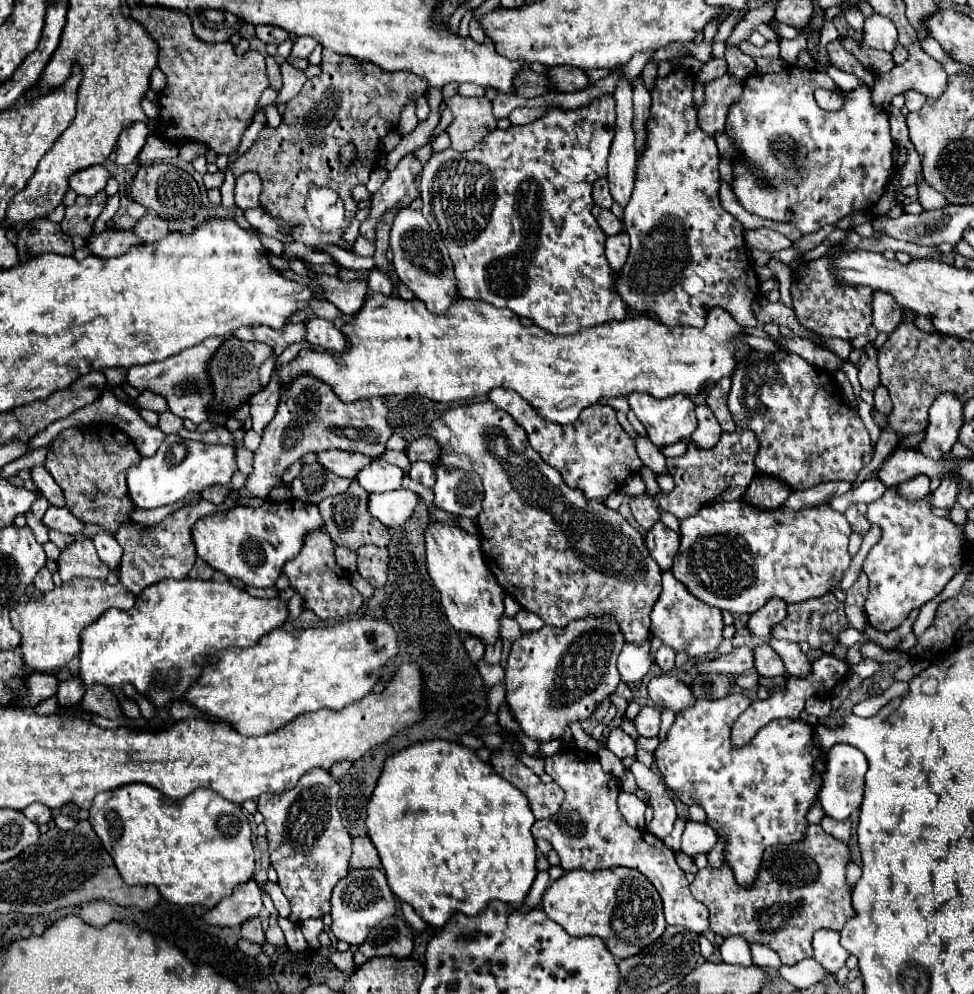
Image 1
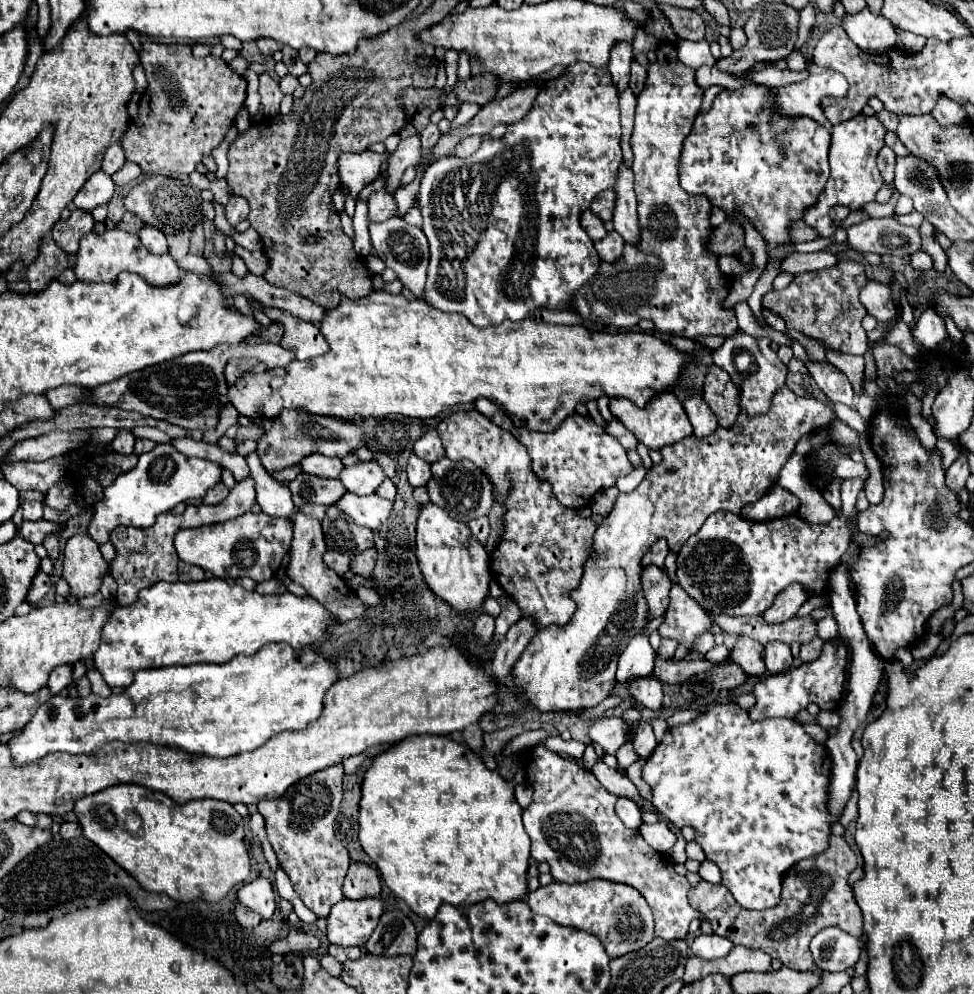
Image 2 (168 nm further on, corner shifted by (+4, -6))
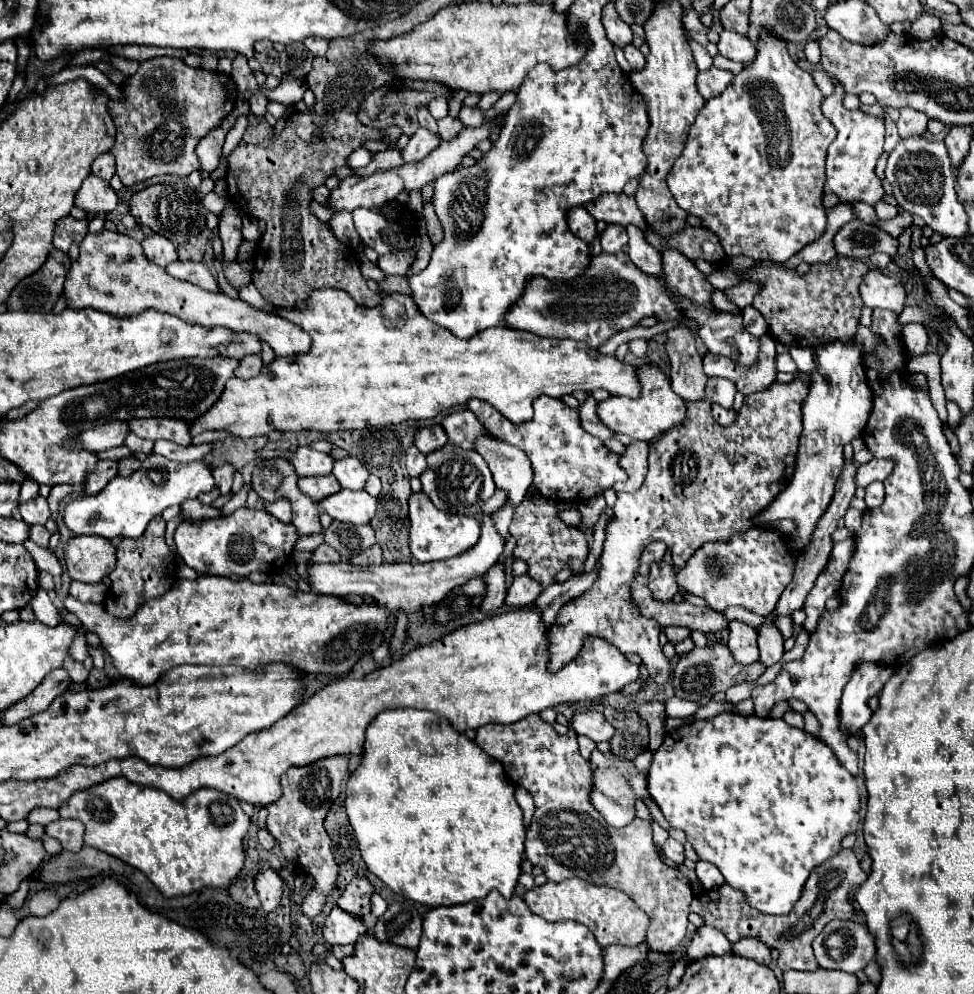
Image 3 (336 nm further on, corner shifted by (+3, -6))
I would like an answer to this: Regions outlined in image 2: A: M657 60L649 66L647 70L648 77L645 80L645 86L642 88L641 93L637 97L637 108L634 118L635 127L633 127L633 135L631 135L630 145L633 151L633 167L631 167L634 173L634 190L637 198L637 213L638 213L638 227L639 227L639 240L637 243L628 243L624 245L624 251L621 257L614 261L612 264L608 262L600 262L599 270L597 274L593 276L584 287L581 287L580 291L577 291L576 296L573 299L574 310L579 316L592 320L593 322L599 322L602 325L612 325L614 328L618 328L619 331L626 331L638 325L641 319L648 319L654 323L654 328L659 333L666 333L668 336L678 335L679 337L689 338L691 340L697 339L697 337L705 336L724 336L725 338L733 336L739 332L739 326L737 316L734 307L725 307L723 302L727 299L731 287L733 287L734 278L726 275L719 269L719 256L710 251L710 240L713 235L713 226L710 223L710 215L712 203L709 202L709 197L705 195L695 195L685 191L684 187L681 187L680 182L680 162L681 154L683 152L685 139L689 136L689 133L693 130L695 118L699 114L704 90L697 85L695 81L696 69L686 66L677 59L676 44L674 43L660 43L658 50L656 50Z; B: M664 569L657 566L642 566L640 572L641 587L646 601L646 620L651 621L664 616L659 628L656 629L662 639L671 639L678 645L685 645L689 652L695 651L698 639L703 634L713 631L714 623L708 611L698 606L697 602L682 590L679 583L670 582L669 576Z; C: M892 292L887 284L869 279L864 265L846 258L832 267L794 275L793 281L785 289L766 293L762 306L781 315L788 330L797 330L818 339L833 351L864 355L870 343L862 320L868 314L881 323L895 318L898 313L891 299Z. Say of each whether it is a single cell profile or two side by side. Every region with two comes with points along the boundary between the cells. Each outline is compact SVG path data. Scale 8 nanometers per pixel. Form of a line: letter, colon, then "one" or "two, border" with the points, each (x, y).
A: one
B: two, border (670, 582), (669, 600), (664, 610), (664, 615)
C: two, border (868, 278), (859, 291), (860, 303), (868, 313)

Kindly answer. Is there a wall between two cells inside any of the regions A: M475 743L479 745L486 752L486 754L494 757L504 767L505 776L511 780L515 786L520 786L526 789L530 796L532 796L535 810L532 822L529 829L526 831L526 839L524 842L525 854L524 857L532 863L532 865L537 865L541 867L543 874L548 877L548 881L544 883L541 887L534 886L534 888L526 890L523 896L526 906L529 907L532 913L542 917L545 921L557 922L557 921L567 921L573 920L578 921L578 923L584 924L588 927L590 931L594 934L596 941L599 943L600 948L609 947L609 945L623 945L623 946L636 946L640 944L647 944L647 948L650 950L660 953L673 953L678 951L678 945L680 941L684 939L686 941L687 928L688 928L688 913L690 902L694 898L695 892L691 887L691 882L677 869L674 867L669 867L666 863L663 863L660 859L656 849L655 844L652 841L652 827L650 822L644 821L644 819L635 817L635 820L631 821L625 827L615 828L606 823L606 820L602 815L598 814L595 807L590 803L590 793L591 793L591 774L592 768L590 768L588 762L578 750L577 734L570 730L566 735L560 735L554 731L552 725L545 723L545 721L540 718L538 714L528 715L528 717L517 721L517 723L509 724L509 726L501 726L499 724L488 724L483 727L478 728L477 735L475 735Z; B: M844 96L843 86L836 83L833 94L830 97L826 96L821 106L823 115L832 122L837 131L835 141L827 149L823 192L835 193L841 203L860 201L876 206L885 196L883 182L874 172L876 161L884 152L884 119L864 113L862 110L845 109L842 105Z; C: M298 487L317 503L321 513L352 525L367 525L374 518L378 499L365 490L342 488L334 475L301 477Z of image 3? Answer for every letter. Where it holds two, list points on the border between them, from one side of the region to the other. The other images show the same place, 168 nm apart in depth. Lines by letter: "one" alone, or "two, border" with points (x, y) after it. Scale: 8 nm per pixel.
A: two, border (548, 880), (558, 881), (578, 876), (593, 884), (618, 888), (649, 919), (645, 943)
B: one
C: two, border (343, 488), (327, 494), (317, 504)

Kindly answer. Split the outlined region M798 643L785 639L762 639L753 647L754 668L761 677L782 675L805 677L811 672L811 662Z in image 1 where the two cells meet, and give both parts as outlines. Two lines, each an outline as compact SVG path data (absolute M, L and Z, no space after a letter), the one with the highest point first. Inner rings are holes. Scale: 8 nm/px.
M769 638L770 645L777 655L781 656L785 665L786 674L794 677L805 677L811 672L811 662L807 659L798 643L793 643L785 639Z
M762 639L761 643L753 647L754 668L761 677L779 677L786 674L781 656L771 648L770 640Z

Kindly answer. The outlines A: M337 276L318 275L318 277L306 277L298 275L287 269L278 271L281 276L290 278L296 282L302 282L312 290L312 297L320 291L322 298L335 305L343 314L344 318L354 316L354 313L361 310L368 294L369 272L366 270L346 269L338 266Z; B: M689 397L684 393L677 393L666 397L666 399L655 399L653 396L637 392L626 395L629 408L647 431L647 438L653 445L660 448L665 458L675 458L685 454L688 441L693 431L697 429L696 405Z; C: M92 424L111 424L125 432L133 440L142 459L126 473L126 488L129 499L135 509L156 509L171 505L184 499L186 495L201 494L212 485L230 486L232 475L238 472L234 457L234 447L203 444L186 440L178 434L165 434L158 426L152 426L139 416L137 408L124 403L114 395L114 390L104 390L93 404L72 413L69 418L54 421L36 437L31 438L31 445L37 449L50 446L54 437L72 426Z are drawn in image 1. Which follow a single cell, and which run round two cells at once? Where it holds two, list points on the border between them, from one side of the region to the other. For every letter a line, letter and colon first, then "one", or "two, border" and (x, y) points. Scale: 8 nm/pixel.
A: two, border (335, 276), (345, 282), (361, 279), (366, 283)
B: two, border (687, 441), (679, 440), (672, 444), (665, 444), (660, 448)
C: two, border (166, 434), (152, 454), (142, 457)

